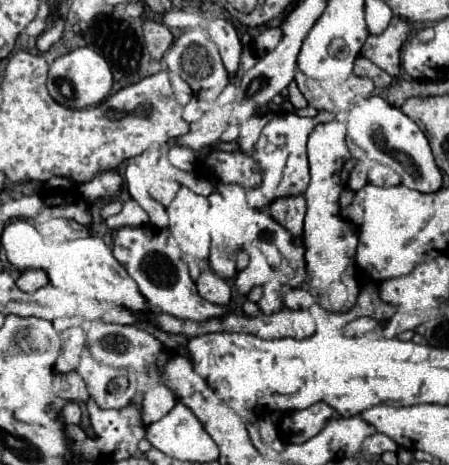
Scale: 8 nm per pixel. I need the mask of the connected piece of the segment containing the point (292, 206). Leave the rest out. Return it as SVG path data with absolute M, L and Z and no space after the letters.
M302 194L298 196L280 196L270 204L272 218L282 224L286 230L290 230L294 236L302 234L304 228L304 216L306 216L306 198Z

